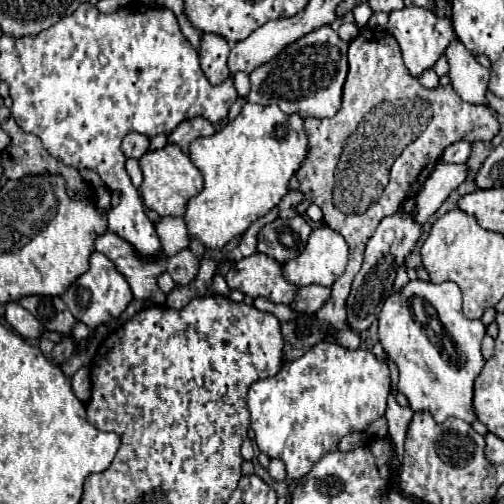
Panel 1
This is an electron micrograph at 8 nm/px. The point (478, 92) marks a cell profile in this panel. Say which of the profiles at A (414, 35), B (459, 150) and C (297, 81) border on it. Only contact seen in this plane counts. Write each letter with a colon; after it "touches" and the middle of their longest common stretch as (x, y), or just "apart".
A: touches (447, 44)
B: apart
C: apart

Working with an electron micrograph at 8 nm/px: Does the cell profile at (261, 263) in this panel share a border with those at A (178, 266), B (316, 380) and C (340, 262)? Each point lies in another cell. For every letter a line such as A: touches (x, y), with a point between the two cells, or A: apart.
A: apart
B: apart
C: touches (287, 278)

